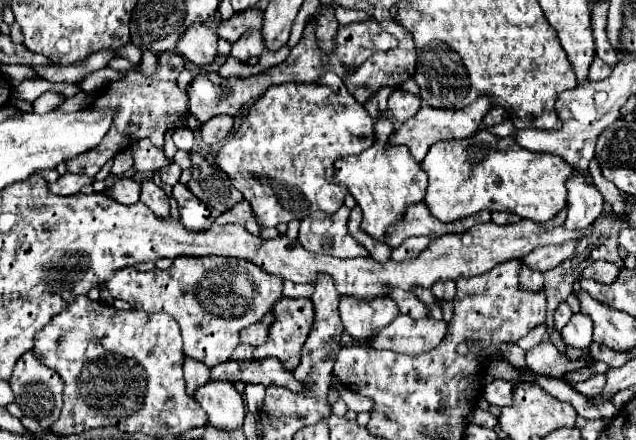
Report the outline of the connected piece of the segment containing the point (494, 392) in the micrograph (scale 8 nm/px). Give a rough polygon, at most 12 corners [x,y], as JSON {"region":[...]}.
{"region":[[495,379],[483,387],[483,397],[491,405],[513,403],[513,385]]}

